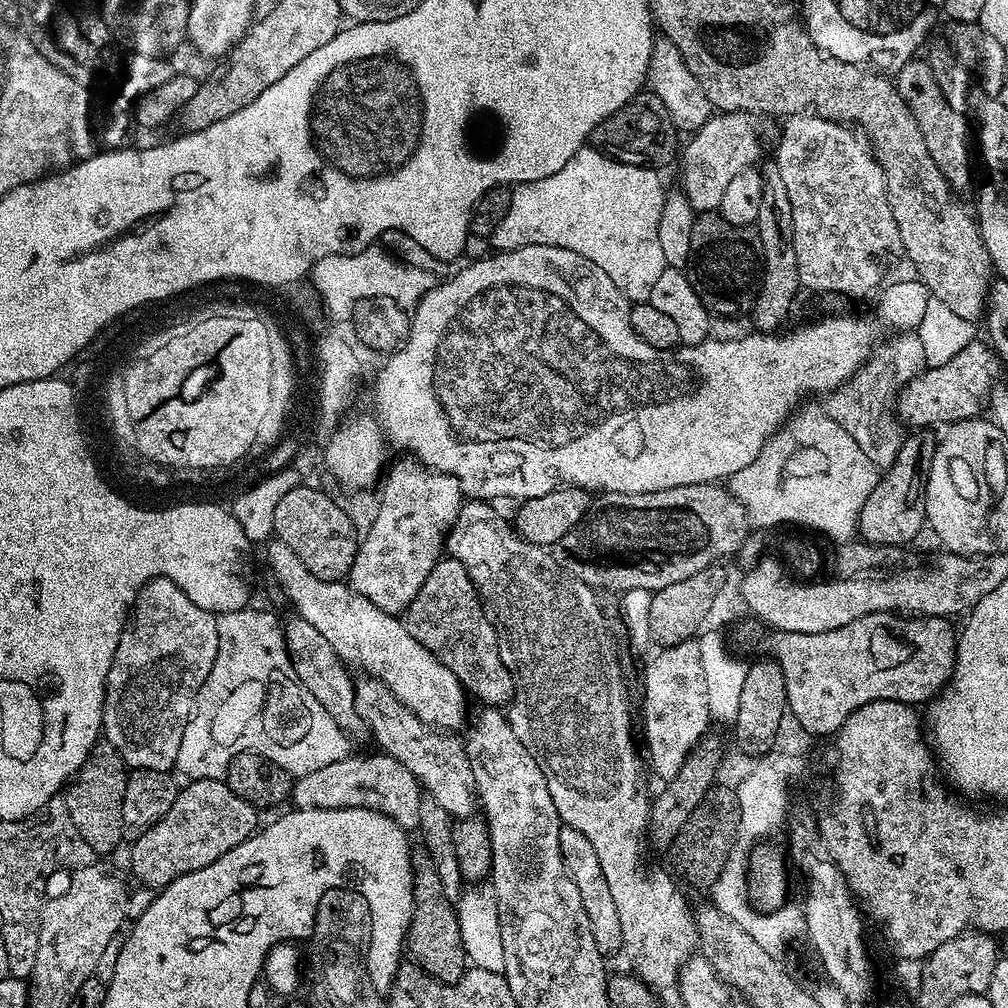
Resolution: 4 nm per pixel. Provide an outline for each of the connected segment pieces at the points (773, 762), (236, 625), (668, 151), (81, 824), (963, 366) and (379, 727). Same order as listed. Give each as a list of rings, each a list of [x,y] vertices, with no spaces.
[[[778,748],[757,757],[751,774],[735,788],[738,794],[739,814],[741,815],[737,844],[739,851],[744,851],[751,840],[757,839],[762,834],[775,832],[782,826],[780,824],[786,816],[788,806],[785,790],[787,786],[789,789],[790,783],[805,771],[804,762],[798,755],[780,750]]]
[[[249,606],[237,612],[222,612],[216,616],[218,626],[218,654],[214,666],[200,687],[196,707],[190,718],[178,730],[178,742],[174,746],[172,768],[180,771],[192,784],[207,784],[219,781],[220,772],[230,757],[237,752],[253,752],[266,762],[274,762],[286,777],[301,776],[306,770],[333,764],[345,755],[346,747],[339,730],[322,710],[318,698],[302,686],[298,674],[292,669],[292,659],[284,644],[281,625],[268,612],[259,612]]]
[[[642,90],[630,103],[622,106],[622,110],[603,120],[592,131],[590,140],[598,151],[611,156],[613,160],[627,164],[661,166],[660,164],[668,164],[672,159],[677,159],[676,136],[678,137],[678,129],[672,121],[670,110],[662,106],[662,98],[658,98],[651,90]]]
[[[97,750],[89,756],[88,761],[76,771],[68,781],[62,793],[62,803],[66,822],[70,822],[70,830],[78,837],[78,842],[86,846],[86,850],[96,858],[104,858],[120,844],[118,834],[118,802],[122,799],[122,786],[126,769],[119,764],[111,752]]]
[[[983,339],[971,340],[950,358],[950,362],[942,362],[937,368],[925,367],[919,376],[915,376],[897,396],[894,411],[901,421],[909,420],[912,424],[919,420],[959,422],[977,419],[992,399],[992,390],[998,384],[996,375],[1000,371],[1002,365],[991,347]]]
[[[359,677],[355,681],[355,686],[355,709],[358,710],[358,714],[365,717],[367,723],[372,727],[381,751],[386,756],[392,756],[395,759],[393,761],[399,767],[404,768],[415,781],[419,782],[419,785],[421,782],[424,787],[429,788],[432,791],[429,792],[431,799],[435,800],[451,816],[473,815],[476,800],[478,804],[475,769],[472,767],[471,755],[466,752],[463,746],[464,742],[461,739],[448,739],[429,731],[421,721],[415,719],[413,712],[398,702],[398,698],[394,696],[393,692],[376,677]]]

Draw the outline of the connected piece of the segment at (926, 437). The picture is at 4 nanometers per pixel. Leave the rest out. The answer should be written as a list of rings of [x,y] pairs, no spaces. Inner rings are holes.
[[[916,432],[913,436],[905,435],[898,450],[898,458],[894,458],[890,467],[883,469],[874,490],[870,490],[870,498],[866,498],[862,506],[856,523],[861,541],[896,548],[900,544],[910,543],[920,531],[925,531],[928,515],[924,491],[928,485],[928,471],[934,462],[937,443],[937,433]]]

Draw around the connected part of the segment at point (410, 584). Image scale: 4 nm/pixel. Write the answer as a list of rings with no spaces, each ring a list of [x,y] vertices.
[[[415,458],[400,460],[390,468],[382,480],[384,489],[380,492],[380,505],[376,508],[376,517],[373,518],[368,533],[365,536],[363,533],[359,541],[356,557],[346,580],[356,595],[366,598],[384,612],[400,614],[408,609],[418,590],[422,590],[422,582],[430,578],[430,570],[434,570],[434,566],[442,559],[445,536],[458,518],[462,493],[458,478],[454,478],[448,472],[435,471]]]

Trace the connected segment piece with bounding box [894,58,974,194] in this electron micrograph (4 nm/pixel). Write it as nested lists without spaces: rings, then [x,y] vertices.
[[[914,58],[902,66],[894,74],[894,83],[898,94],[902,94],[902,102],[910,106],[910,114],[914,114],[914,122],[918,122],[918,130],[922,130],[922,142],[926,142],[926,150],[930,150],[930,158],[938,162],[938,170],[946,178],[946,182],[957,194],[963,194],[972,184],[972,152],[974,156],[974,133],[972,125],[950,102],[946,102],[946,94],[938,87],[934,79],[934,70],[927,59]]]

